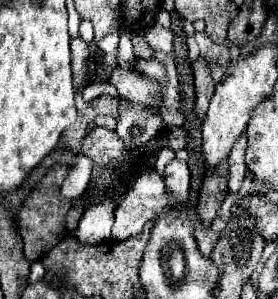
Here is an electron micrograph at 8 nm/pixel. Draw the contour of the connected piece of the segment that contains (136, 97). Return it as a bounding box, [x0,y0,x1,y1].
[109,67,161,107]

